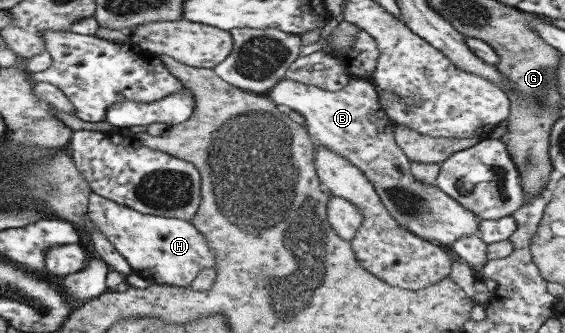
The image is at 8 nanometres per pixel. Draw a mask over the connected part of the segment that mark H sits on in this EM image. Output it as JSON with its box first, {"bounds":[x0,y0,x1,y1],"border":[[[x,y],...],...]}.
{"bounds":[88,192,216,289],"border":[[[93,192],[88,199],[88,213],[96,228],[130,263],[134,272],[151,283],[183,289],[189,287],[200,269],[214,268],[216,259],[206,237],[190,221],[141,213]]]}

